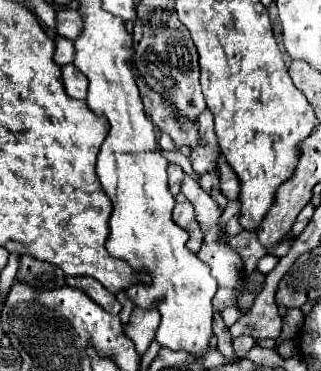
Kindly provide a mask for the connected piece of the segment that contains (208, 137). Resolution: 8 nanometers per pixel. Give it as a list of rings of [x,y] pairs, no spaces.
[[[204,109],[200,113],[198,123],[200,123],[200,133],[202,133],[202,145],[190,153],[190,163],[192,163],[192,169],[202,175],[206,171],[216,169],[216,161],[218,161],[220,151],[218,151],[216,133],[214,133],[214,119],[208,109]]]

